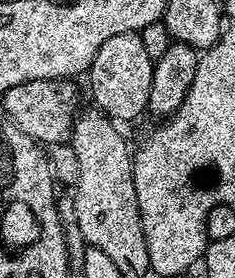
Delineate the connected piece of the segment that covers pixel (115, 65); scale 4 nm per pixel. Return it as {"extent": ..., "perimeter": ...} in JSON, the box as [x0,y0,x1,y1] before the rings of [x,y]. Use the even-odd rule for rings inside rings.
{"extent":[89,33,155,119],"perimeter":[[[117,33],[117,37],[109,37],[101,49],[97,49],[97,57],[93,57],[93,65],[89,72],[91,78],[91,99],[96,108],[109,119],[135,119],[147,111],[149,101],[149,85],[153,85],[153,69],[155,60],[149,57],[145,44],[138,33]]]}

